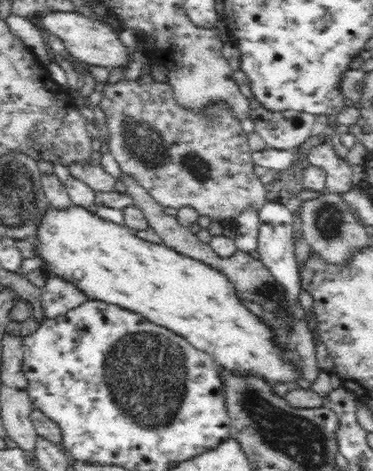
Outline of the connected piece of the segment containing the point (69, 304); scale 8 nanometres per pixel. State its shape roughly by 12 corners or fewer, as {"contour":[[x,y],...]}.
{"contour":[[49,276],[42,289],[45,319],[89,300],[75,285]]}

